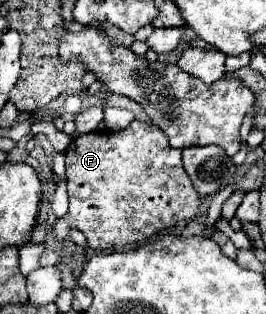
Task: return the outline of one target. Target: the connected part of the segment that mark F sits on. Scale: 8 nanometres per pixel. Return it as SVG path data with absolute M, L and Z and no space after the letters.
M133 121L121 131L93 131L83 133L71 141L65 151L67 157L67 193L69 211L63 219L57 219L53 235L63 241L69 229L79 229L87 237L87 245L95 251L107 251L123 245L133 245L151 239L165 227L175 227L181 221L195 217L199 207L199 195L195 193L181 161L181 149L169 147L165 133L151 123Z

